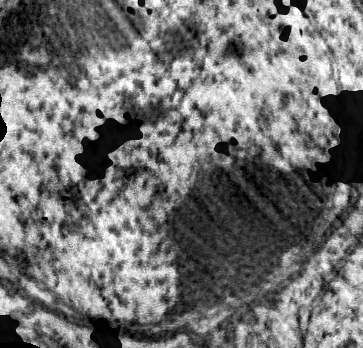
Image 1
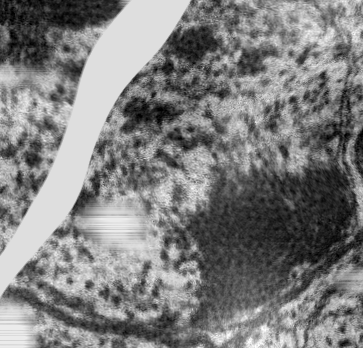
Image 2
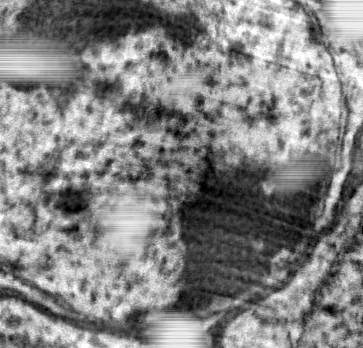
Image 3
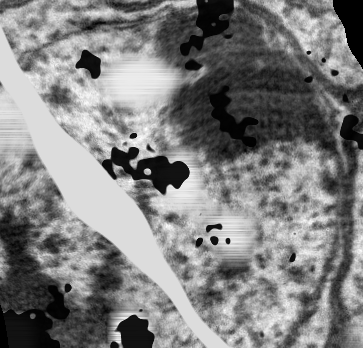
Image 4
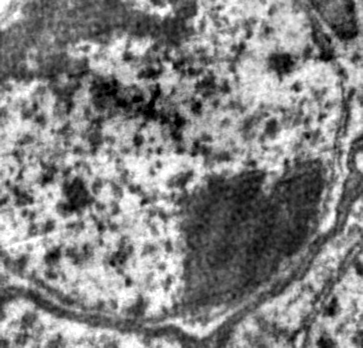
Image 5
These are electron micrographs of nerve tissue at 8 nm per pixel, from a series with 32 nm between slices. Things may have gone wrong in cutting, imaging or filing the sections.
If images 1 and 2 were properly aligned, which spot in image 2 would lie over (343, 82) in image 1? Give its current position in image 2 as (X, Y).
(353, 84)

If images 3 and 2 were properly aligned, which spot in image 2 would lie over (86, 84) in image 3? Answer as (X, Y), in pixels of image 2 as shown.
(52, 63)

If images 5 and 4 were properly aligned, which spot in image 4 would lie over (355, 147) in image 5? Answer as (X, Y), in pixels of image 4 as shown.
(131, 6)

